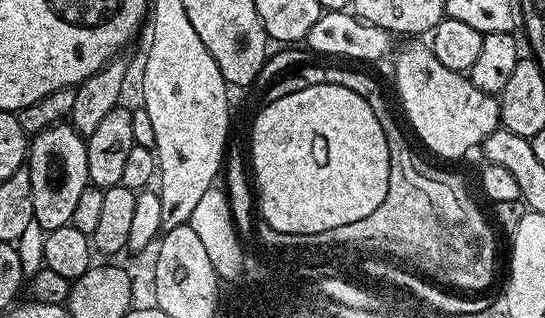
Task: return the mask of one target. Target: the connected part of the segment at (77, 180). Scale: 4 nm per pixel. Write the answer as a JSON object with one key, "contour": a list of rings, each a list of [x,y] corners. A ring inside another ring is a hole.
{"contour":[[[70,124],[48,126],[30,139],[25,169],[33,184],[33,212],[39,227],[46,232],[68,225],[77,199],[89,184],[87,143],[84,135],[78,134]]]}

